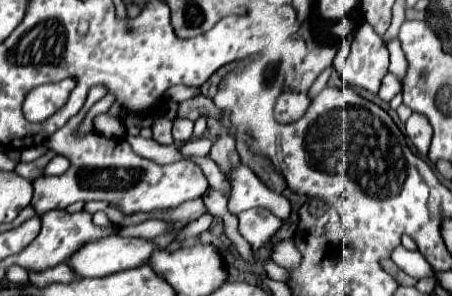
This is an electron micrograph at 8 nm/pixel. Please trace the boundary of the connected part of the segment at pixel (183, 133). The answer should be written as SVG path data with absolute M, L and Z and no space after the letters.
M177 117L173 121L173 139L177 143L185 143L193 137L193 121L185 119L185 117Z

